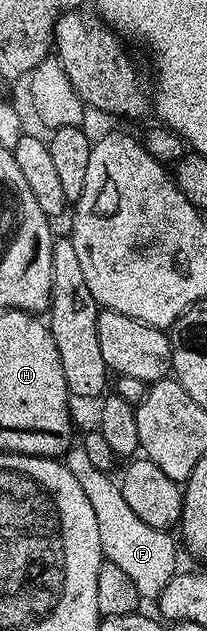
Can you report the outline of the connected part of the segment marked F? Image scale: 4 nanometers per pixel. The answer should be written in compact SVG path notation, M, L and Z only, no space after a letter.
M82 446L70 448L65 453L63 462L67 466L67 470L71 470L71 474L75 474L75 482L79 482L79 486L83 486L83 494L87 494L87 502L91 502L91 510L95 510L95 523L99 526L102 557L108 563L120 566L131 577L131 582L135 582L135 590L139 590L141 597L149 598L150 596L150 598L156 598L160 596L161 591L167 586L167 582L171 582L179 572L179 567L177 568L178 541L176 539L173 541L169 537L172 535L168 531L155 530L155 526L147 526L147 522L143 522L143 518L138 518L135 510L131 510L131 506L127 506L126 500L123 499L120 483L114 477L112 480L109 477L110 473L106 469L95 466Z

